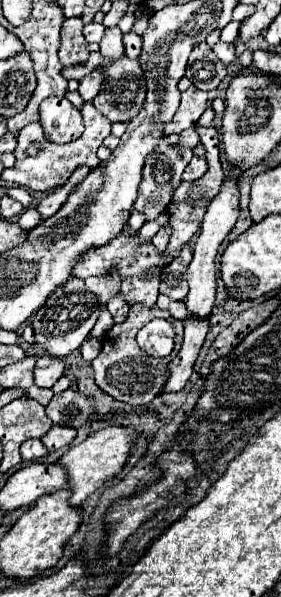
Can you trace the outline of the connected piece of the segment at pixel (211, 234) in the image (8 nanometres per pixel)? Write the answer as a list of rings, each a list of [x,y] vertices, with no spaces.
[[[233,170],[233,176],[229,180],[225,180],[221,192],[211,200],[207,214],[203,218],[201,224],[201,232],[199,238],[195,242],[193,248],[193,260],[187,268],[187,282],[189,282],[189,294],[185,298],[185,306],[191,318],[207,318],[211,314],[213,302],[215,302],[215,288],[217,288],[217,268],[215,268],[215,256],[217,250],[221,246],[221,242],[225,240],[225,236],[231,232],[231,228],[237,222],[237,214],[239,214],[239,190],[237,190],[237,180],[235,180],[237,170]]]

